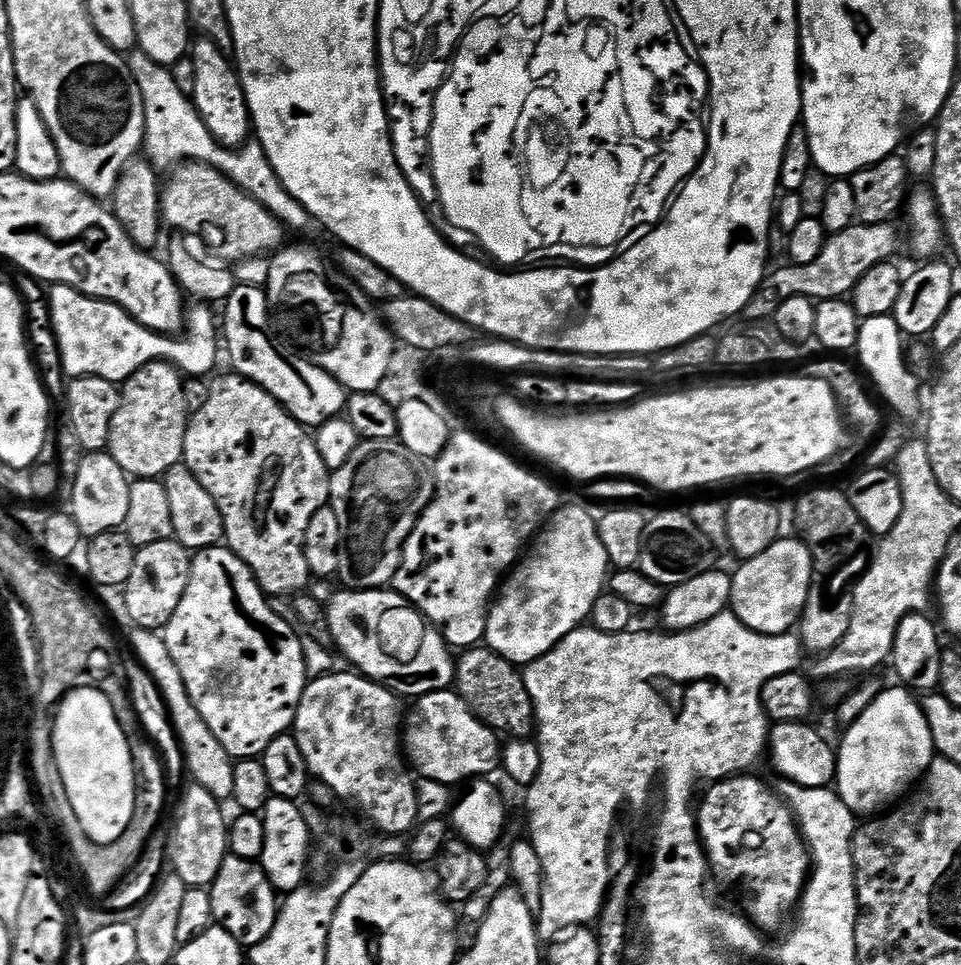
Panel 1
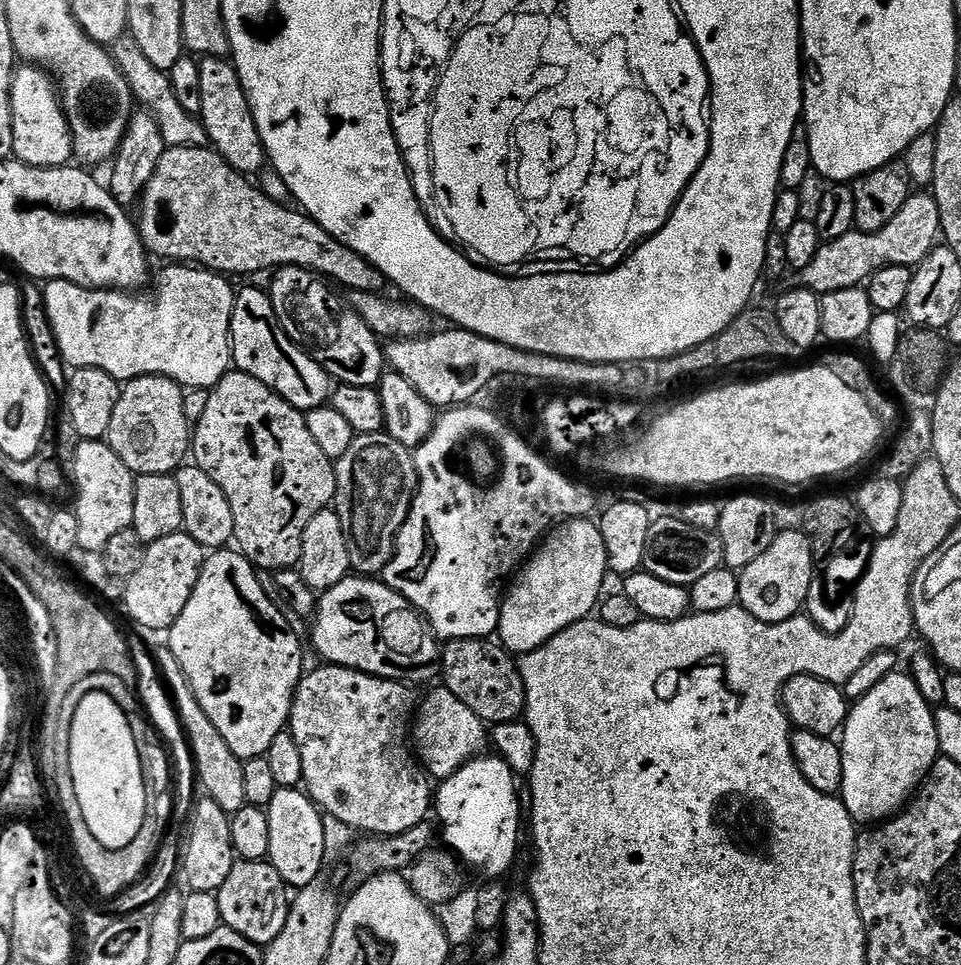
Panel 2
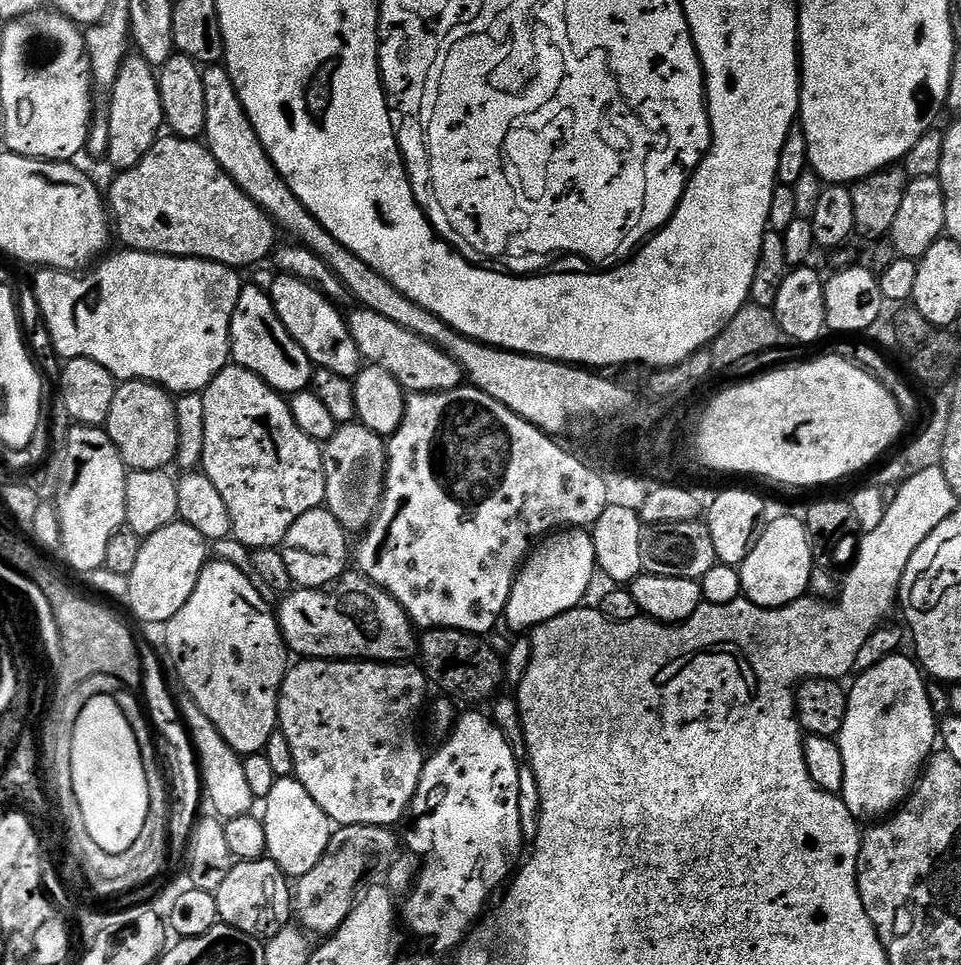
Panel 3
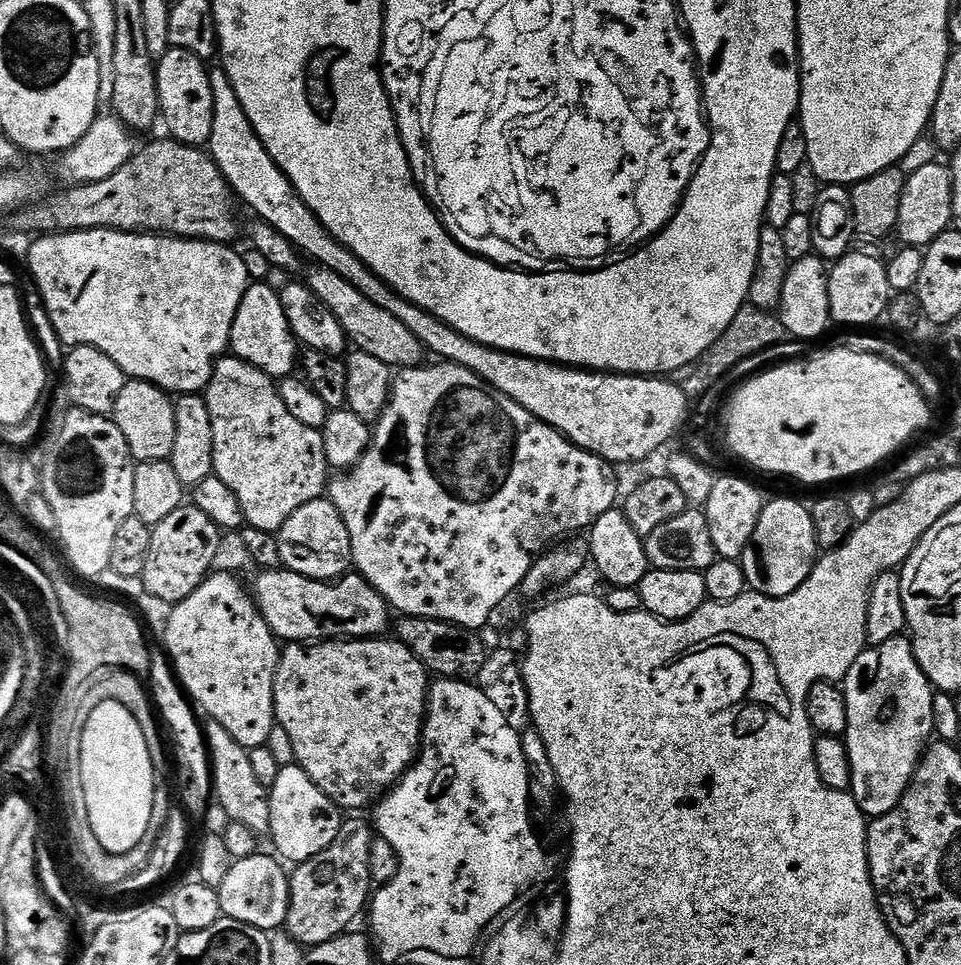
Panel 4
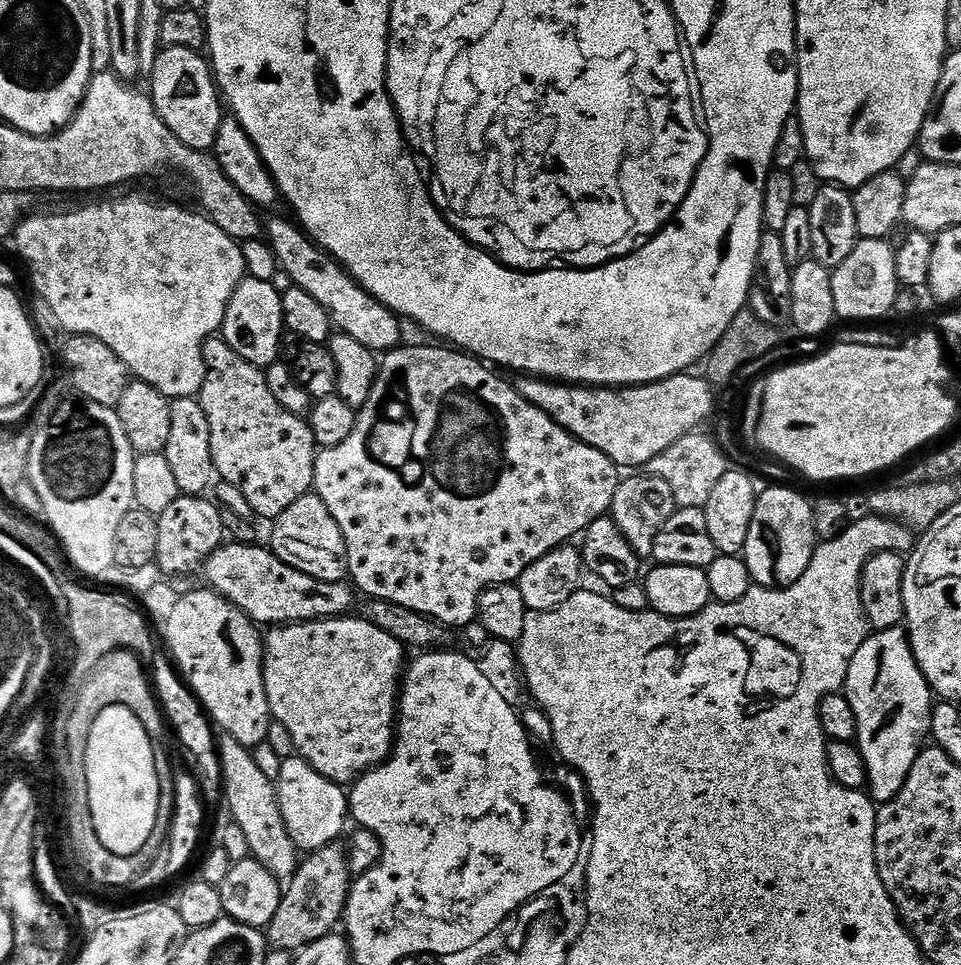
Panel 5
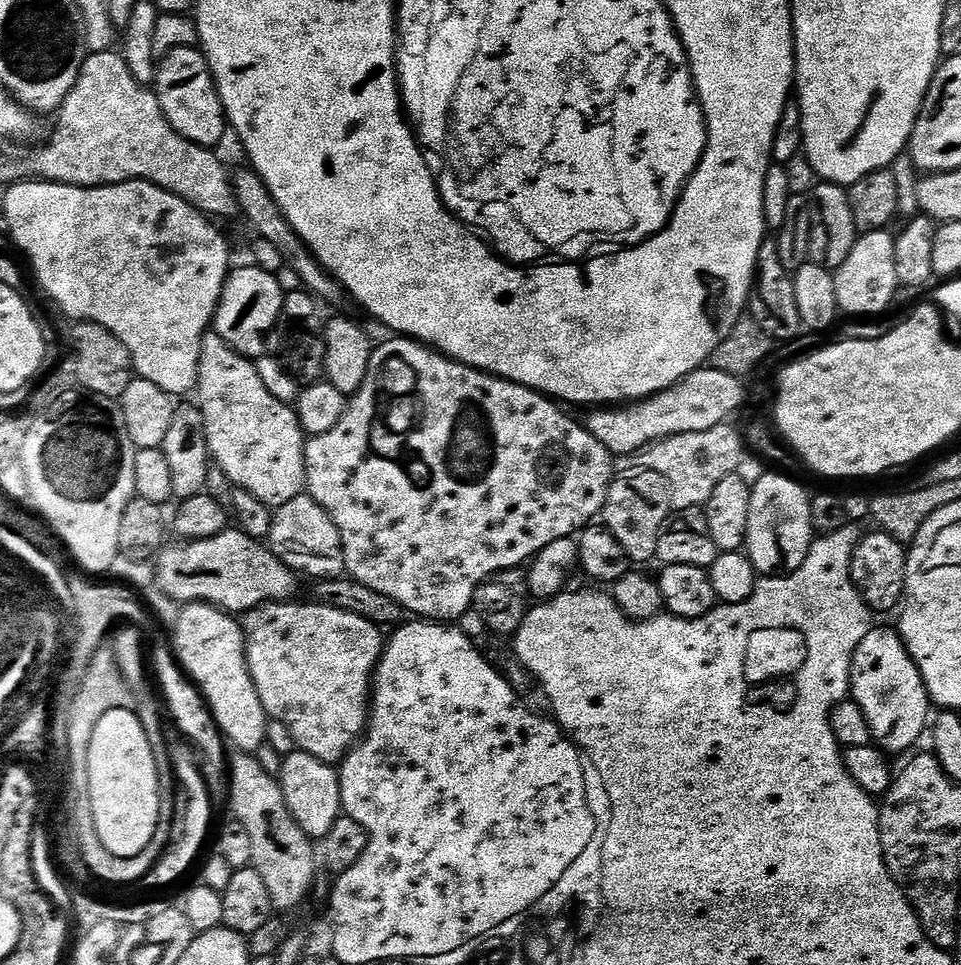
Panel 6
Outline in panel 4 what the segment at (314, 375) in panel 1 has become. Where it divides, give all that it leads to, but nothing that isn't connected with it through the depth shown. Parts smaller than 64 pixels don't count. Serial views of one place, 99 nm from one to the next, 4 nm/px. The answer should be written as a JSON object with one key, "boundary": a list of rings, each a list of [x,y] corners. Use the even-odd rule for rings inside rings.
{"boundary":[[[249,283],[246,294],[238,306],[238,314],[234,314],[234,326],[232,327],[232,343],[230,345],[231,355],[237,356],[239,360],[244,360],[250,366],[262,370],[273,378],[288,378],[293,375],[292,371],[298,368],[298,341],[288,329],[288,319],[286,310],[282,310],[280,293],[268,284]]]}

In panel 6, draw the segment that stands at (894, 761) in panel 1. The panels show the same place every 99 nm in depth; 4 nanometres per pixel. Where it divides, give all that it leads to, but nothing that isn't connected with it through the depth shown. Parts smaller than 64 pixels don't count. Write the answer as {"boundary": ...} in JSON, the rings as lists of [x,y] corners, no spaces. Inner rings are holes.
{"boundary":[[[876,626],[870,634],[866,634],[866,638],[862,638],[852,659],[850,696],[858,702],[858,706],[862,706],[862,714],[866,714],[876,747],[889,754],[914,747],[929,727],[928,691],[899,631],[892,629],[891,632],[888,628]]]}

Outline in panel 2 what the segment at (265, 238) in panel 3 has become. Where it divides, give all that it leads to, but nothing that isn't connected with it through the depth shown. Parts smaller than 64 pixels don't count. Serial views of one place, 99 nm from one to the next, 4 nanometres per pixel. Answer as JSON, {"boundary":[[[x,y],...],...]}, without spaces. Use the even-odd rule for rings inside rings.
{"boundary":[[[211,146],[167,147],[138,201],[138,231],[144,251],[153,257],[165,256],[165,261],[168,262],[187,262],[189,265],[207,268],[210,272],[219,272],[229,278],[250,278],[255,272],[277,268],[304,268],[317,277],[327,278],[333,285],[341,284],[348,292],[385,291],[384,275],[366,258],[362,258],[362,254],[338,242],[329,232],[322,230],[319,222],[303,211],[295,207],[287,208],[287,203],[271,200],[259,186],[253,181],[251,184],[248,180],[251,179],[245,173],[233,170]]]}

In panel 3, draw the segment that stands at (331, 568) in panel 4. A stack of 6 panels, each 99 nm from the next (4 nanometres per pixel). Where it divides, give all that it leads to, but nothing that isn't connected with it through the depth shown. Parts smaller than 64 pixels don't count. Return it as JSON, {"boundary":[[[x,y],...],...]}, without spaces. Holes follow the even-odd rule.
{"boundary":[[[327,507],[307,511],[298,518],[280,548],[293,583],[302,588],[324,588],[339,580],[350,564],[348,540],[348,533]]]}

